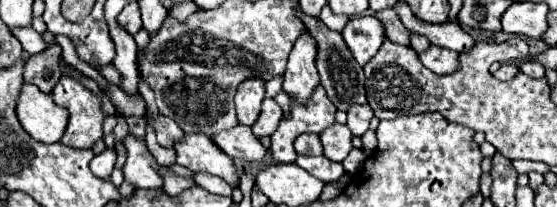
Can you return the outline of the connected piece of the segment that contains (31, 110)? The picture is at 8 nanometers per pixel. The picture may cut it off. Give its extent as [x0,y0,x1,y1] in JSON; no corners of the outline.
[18,84,68,144]

